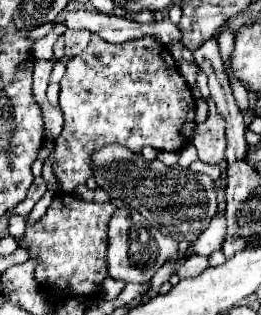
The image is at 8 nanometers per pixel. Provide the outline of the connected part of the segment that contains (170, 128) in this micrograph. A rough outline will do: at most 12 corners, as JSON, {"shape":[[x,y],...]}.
{"shape":[[91,35],[67,63],[53,151],[63,193],[91,153],[179,151],[193,93],[153,37]]}

